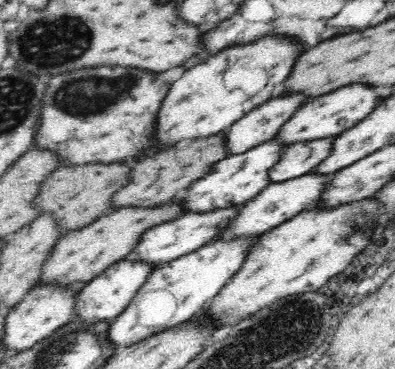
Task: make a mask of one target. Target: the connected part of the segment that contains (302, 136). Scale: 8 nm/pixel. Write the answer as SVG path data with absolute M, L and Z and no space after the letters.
M354 84L354 86L344 86L340 90L334 90L332 94L312 98L310 102L305 102L296 109L296 112L293 112L280 131L276 132L274 139L288 146L297 142L337 137L340 133L359 124L379 105L379 93L376 88L368 85Z

